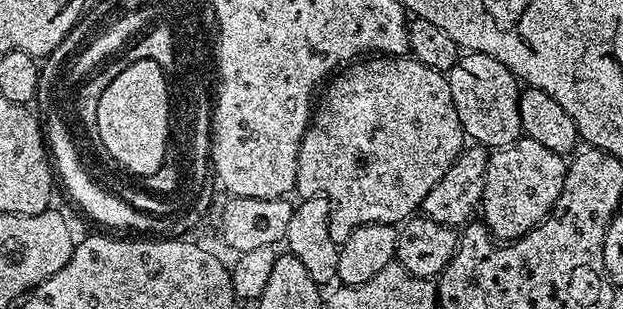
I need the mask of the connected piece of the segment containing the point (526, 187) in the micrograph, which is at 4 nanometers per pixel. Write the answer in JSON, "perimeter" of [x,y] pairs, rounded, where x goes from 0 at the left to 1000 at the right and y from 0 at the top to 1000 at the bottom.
{"perimeter":[[[843,440],[814,472],[798,476],[782,508],[770,706],[801,786],[839,770],[883,696],[892,647],[899,647],[910,534],[904,502],[884,492],[873,466],[860,466],[860,453]]]}

